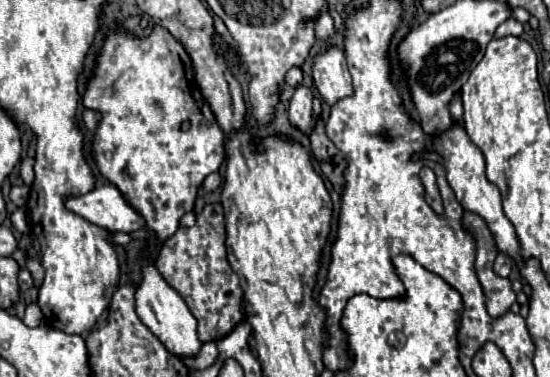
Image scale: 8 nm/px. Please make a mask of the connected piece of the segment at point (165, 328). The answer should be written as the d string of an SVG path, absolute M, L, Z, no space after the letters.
M153 263L143 267L143 283L135 293L135 311L139 319L151 329L151 333L165 345L165 349L175 357L195 357L201 351L201 341L197 337L197 319L191 315L183 297L171 289L165 279L157 273Z

